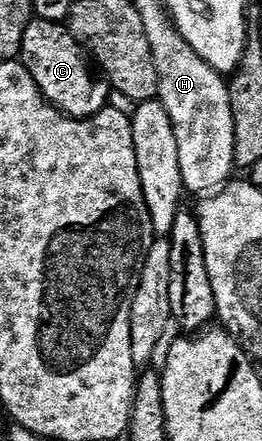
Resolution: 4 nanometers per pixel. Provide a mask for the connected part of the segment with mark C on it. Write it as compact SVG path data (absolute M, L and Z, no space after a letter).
M33 18L32 23L26 25L26 33L22 33L18 59L24 64L30 77L34 77L45 101L54 105L62 114L69 115L72 119L89 119L100 110L101 100L92 99L89 56L65 24Z

